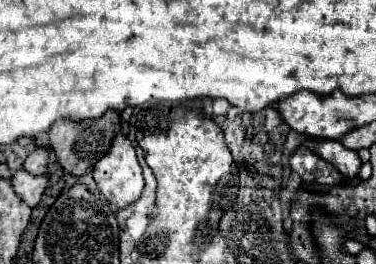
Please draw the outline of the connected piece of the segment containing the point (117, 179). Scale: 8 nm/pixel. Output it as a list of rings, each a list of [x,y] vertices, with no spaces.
[[[119,133],[109,153],[97,161],[93,179],[101,195],[117,209],[125,209],[135,203],[145,187],[143,173],[129,139]]]

